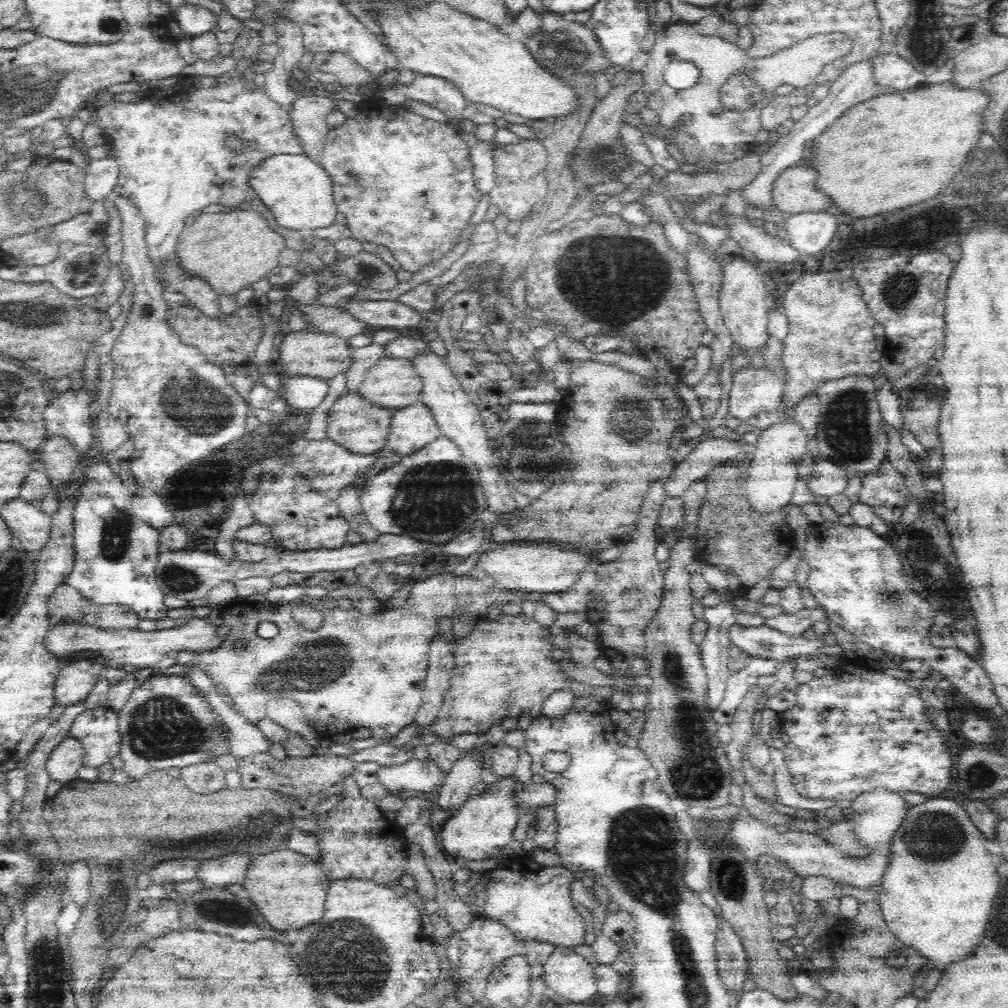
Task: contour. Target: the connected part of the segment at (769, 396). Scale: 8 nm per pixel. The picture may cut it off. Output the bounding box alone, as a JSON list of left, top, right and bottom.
[728,361,784,422]

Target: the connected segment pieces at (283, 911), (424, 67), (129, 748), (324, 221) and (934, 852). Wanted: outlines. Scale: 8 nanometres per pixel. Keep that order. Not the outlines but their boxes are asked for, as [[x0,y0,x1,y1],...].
[[243,848,331,930],[372,4,581,120],[118,674,231,779],[250,153,338,234],[880,797,1000,963]]

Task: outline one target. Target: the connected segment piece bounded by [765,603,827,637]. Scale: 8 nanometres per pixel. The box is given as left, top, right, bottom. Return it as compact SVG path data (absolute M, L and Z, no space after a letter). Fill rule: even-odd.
M817 603L816 606L808 608L808 610L800 609L791 613L783 612L774 618L765 619L765 624L774 630L788 634L788 636L802 637L813 622L826 618L826 607Z

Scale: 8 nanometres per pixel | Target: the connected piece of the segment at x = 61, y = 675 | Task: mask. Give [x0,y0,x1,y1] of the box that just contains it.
[53,658,103,707]

